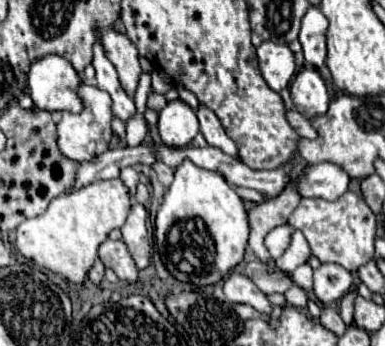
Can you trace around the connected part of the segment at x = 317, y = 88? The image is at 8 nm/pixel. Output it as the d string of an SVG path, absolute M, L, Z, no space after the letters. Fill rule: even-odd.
M306 64L292 80L290 84L290 94L292 94L292 100L298 108L298 112L302 116L306 116L308 120L314 120L316 116L320 114L326 114L328 110L328 90L326 90L326 84L320 76L320 72Z

